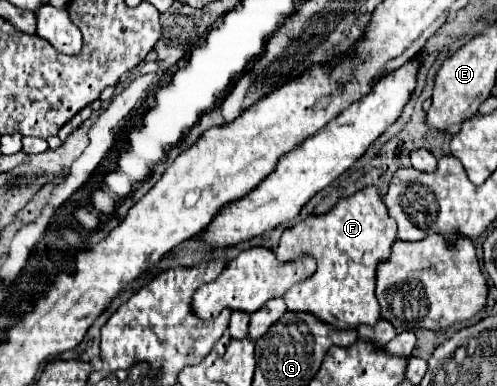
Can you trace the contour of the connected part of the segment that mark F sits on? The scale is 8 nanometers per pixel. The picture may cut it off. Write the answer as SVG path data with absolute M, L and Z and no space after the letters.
M366 186L348 198L340 198L334 208L322 216L308 216L284 228L280 244L274 250L276 256L280 260L294 260L304 252L318 262L312 278L300 280L284 294L288 310L308 310L336 328L358 326L362 322L376 324L380 318L380 304L374 296L376 266L390 256L394 240L396 222L388 214L376 186Z

